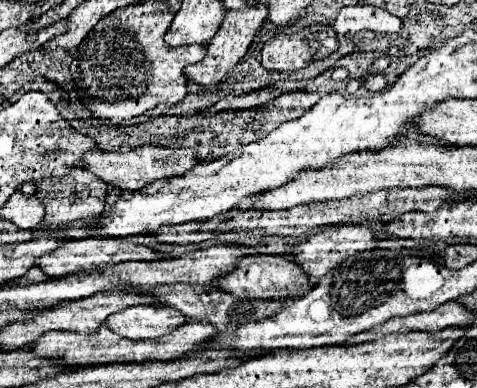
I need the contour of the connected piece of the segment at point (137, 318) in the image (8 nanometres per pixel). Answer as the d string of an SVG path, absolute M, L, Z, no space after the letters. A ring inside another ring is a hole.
M130 306L112 314L106 326L116 334L130 340L154 340L168 332L174 332L188 318L176 308L168 306Z

